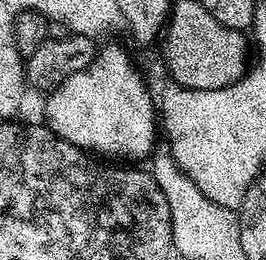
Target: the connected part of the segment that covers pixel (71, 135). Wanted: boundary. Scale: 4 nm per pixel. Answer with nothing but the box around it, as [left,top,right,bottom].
[44,44,157,162]

